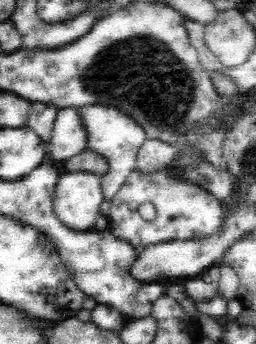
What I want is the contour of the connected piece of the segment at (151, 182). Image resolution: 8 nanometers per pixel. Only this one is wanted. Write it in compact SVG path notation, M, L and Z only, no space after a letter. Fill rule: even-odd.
M134 169L111 200L106 217L114 235L132 243L138 256L144 247L157 242L207 237L221 225L225 213L222 202L212 193L177 178L176 173L144 174ZM144 202L151 202L156 209L156 217L152 221L142 219L138 213Z

